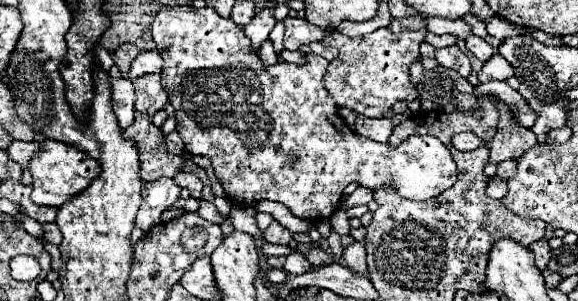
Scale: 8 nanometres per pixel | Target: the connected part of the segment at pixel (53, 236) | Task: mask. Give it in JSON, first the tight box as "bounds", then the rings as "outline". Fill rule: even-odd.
{"bounds":[42,222,62,244],"outline":[[[52,222],[52,224],[44,224],[42,228],[44,228],[44,238],[46,238],[46,242],[50,242],[50,244],[60,244],[62,234],[60,234],[60,230],[58,230],[58,226],[56,226],[54,222]]]}

